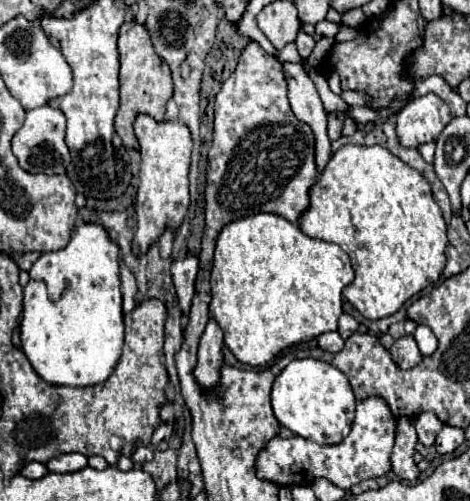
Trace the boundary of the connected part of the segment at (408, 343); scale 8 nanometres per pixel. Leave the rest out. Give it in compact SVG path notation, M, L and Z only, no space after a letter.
M402 336L398 338L392 348L390 348L390 354L392 354L392 360L398 368L402 370L410 370L414 368L416 364L422 362L422 354L418 350L418 344L412 336Z

